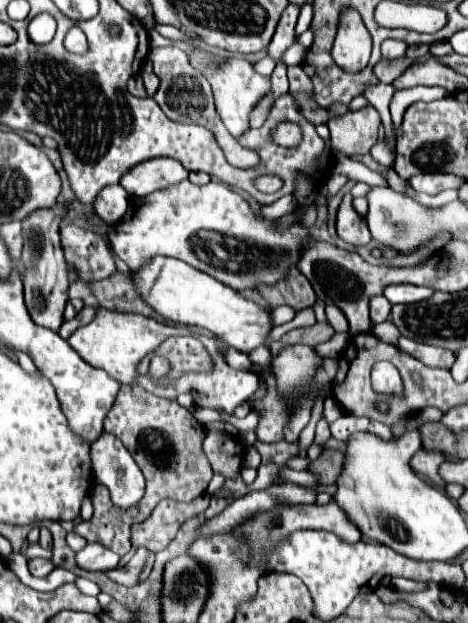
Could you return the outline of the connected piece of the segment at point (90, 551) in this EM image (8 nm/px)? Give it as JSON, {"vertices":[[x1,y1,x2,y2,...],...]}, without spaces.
{"vertices":[[87,543,77,553,77,565,87,571,109,571,119,565,121,557,115,551,101,547,101,543]]}

